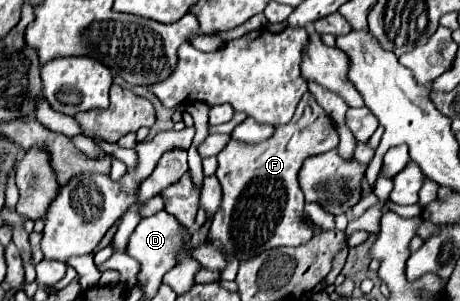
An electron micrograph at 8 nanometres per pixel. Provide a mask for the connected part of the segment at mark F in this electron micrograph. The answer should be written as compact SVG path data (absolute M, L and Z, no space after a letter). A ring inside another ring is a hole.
M306 92L288 124L276 126L274 134L260 144L230 140L218 154L216 178L222 186L222 204L216 210L208 238L218 240L226 254L248 260L260 250L278 246L300 246L312 238L304 220L304 194L298 184L298 170L304 160L338 146L338 134L316 98Z

